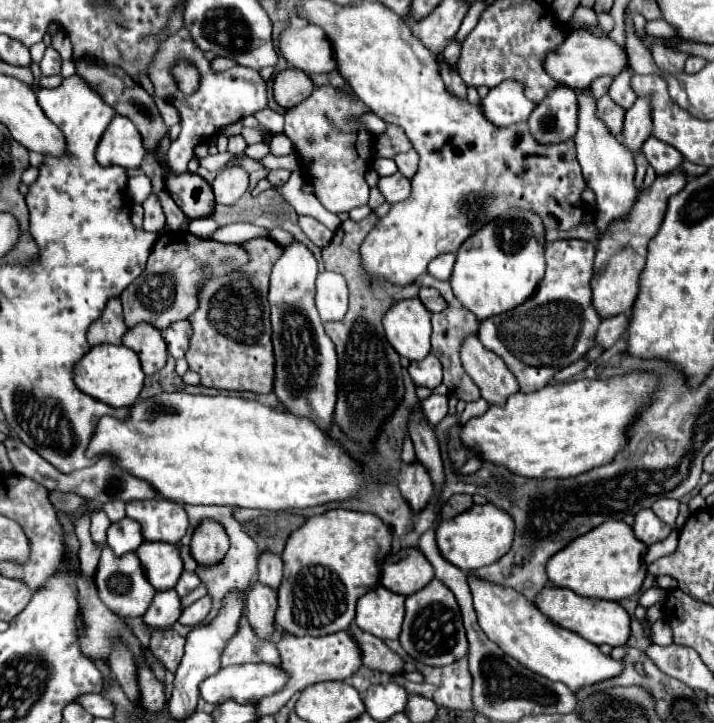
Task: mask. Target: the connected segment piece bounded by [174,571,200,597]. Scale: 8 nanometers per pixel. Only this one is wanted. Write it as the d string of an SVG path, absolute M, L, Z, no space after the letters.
M184 571L184 575L180 575L180 581L178 581L178 585L176 585L174 589L178 591L178 595L180 595L180 597L184 597L186 593L194 591L194 589L198 587L198 583L200 583L200 579L198 579L198 575L196 575L196 573Z

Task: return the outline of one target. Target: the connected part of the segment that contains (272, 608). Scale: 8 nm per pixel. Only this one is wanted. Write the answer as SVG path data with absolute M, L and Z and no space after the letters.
M252 581L248 585L246 605L248 605L250 625L256 629L256 633L262 639L272 639L276 635L274 613L276 613L276 607L278 607L276 593L272 591L272 587L264 587L264 583Z

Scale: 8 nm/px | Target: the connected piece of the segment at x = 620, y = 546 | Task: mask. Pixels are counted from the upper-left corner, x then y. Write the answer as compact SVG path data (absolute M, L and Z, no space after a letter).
M606 521L600 527L588 531L588 535L574 539L564 551L552 555L552 559L548 559L546 571L548 579L556 587L568 587L580 597L620 601L638 593L642 585L646 575L644 553L646 547L634 537L630 525L624 521Z

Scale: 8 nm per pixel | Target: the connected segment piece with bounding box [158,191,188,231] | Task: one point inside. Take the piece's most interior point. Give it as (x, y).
(175, 218)

